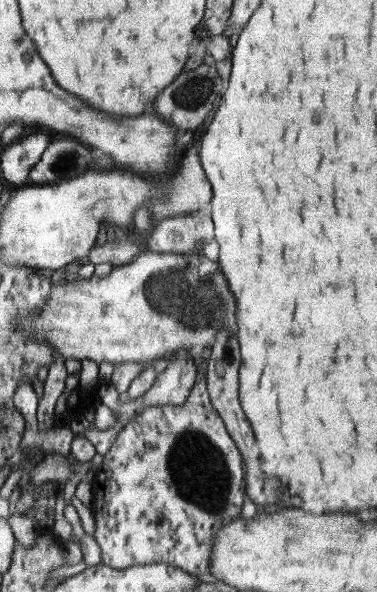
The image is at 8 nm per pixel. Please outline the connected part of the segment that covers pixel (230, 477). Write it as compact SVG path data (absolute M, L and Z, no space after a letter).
M199 380L192 386L187 395L188 399L182 405L151 405L141 411L117 436L112 447L107 451L102 466L99 467L92 480L93 501L92 513L96 521L94 537L102 552L102 563L114 569L126 569L127 567L146 564L168 564L179 567L189 574L204 575L211 573L212 546L215 543L215 533L226 524L236 520L242 511L242 503L247 495L247 484L244 482L242 470L243 457L232 436L226 429L217 409L211 404L207 390L207 381Z

